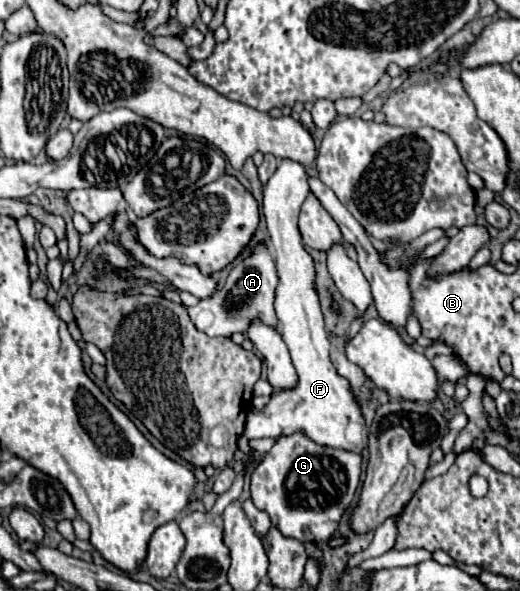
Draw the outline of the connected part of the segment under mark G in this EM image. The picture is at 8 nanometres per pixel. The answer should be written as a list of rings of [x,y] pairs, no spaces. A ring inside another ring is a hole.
[[[293,434],[277,438],[277,444],[271,448],[271,452],[267,452],[265,458],[255,466],[251,474],[251,498],[259,510],[265,510],[271,516],[271,522],[285,536],[297,538],[301,542],[317,542],[327,540],[333,534],[333,528],[337,528],[343,510],[347,510],[355,498],[359,478],[361,478],[359,454],[321,446],[305,438],[303,434]]]

